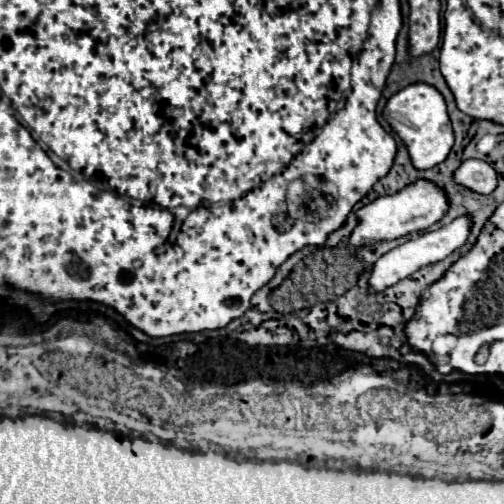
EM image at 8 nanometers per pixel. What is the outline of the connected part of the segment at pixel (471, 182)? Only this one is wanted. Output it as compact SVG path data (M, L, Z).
M466 160L454 172L458 184L478 192L478 194L492 194L498 186L496 170L486 160Z

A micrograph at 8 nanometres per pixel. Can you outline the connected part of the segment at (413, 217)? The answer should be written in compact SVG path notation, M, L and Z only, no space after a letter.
M418 178L416 182L404 186L400 192L392 196L380 196L374 202L366 204L362 210L358 210L360 222L354 228L350 240L354 246L366 246L366 244L382 242L382 240L396 240L406 234L416 234L440 222L444 214L448 212L448 208L450 208L450 202L444 188L440 188L432 180Z

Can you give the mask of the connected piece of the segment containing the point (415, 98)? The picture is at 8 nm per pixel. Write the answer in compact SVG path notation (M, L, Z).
M410 84L404 90L400 90L398 94L394 94L386 108L384 108L384 116L390 122L390 126L396 130L396 134L402 138L402 142L406 144L412 164L418 170L426 170L426 168L434 168L436 164L444 162L454 146L454 130L448 118L448 110L446 110L446 100L444 96L430 84Z

